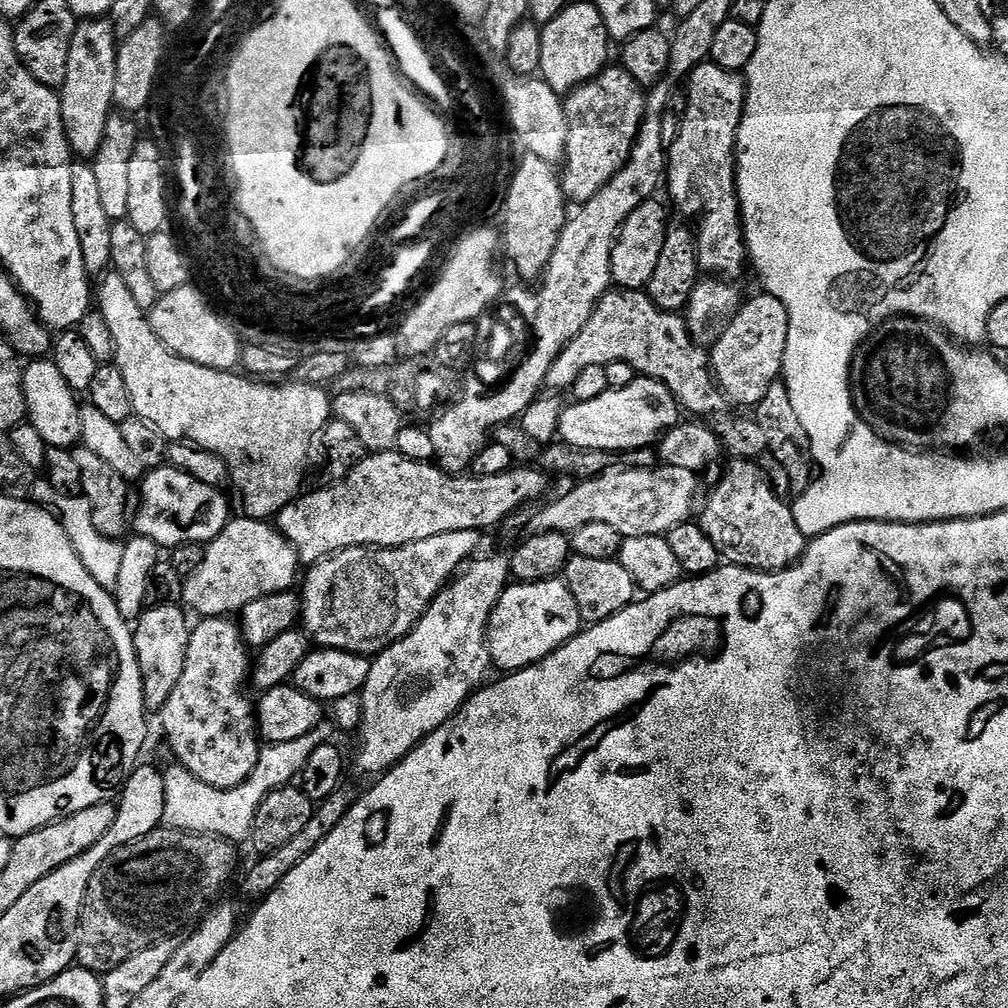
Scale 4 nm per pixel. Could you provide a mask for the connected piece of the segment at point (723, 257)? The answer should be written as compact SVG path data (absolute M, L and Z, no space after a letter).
M711 62L699 64L693 70L690 79L687 81L686 95L688 97L688 110L681 122L680 139L674 143L667 145L666 155L668 157L668 167L666 169L666 192L672 195L672 200L685 212L688 216L700 216L700 221L694 224L696 233L696 249L698 250L698 262L700 263L701 273L707 274L712 278L736 278L732 276L740 276L744 272L744 264L749 263L748 244L744 241L744 223L740 220L740 199L736 193L736 139L738 138L738 130L740 123L744 117L744 101L746 99L746 80L739 72L727 72L722 70Z

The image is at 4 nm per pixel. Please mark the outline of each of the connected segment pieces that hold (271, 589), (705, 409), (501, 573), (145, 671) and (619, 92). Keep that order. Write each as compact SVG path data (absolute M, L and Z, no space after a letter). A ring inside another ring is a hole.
M240 514L237 520L236 517L229 519L222 534L218 534L218 538L214 538L212 543L207 545L206 558L202 558L202 566L198 566L198 570L194 570L194 574L186 577L183 603L193 613L196 611L197 617L222 616L228 618L233 614L243 612L247 604L266 594L289 591L296 580L296 571L301 571L301 568L300 557L297 556L294 546L285 538L279 528L262 520L253 520L247 514Z
M610 290L608 293L602 297L598 302L598 306L594 310L594 314L590 314L590 322L586 322L586 326L582 326L582 330L579 334L574 337L572 341L566 346L566 350L562 350L562 354L558 354L558 358L554 362L554 366L550 366L550 374L548 375L547 387L552 390L560 390L556 388L564 388L564 390L571 389L574 378L578 378L578 374L582 374L582 370L586 370L586 366L598 366L599 364L609 364L610 362L626 362L630 366L634 366L634 370L637 374L642 376L649 376L654 378L658 382L662 382L670 390L670 394L674 394L676 403L680 405L681 409L685 413L693 412L693 417L696 418L708 418L704 416L709 416L709 418L715 417L717 414L723 413L725 411L724 404L726 405L726 397L724 391L720 388L720 385L716 382L716 377L712 374L712 361L710 359L709 353L705 351L701 345L697 344L695 340L692 339L692 335L688 332L688 321L683 315L674 312L664 312L658 306L654 306L654 302L650 302L647 291L641 290L638 292L629 292L627 290Z
M507 555L482 556L469 559L463 571L445 584L432 600L420 621L401 640L379 652L372 660L370 678L366 678L362 689L364 709L358 729L360 749L356 752L357 766L369 772L372 778L379 777L404 759L431 732L438 730L438 726L445 724L485 683L484 675L490 669L488 623L498 598L510 583L510 560Z
M156 602L145 607L139 620L135 621L132 641L142 674L144 707L149 713L159 713L166 706L166 700L174 694L174 688L182 678L182 668L186 666L186 650L192 637L187 615L189 613L179 603Z
M609 66L589 84L568 93L564 106L564 112L568 116L568 150L562 161L565 201L572 203L573 200L573 205L576 206L585 204L590 198L594 198L594 194L598 194L598 190L602 190L602 186L606 186L606 182L610 182L610 178L614 178L614 174L622 170L640 133L645 111L645 85L639 84L622 66Z

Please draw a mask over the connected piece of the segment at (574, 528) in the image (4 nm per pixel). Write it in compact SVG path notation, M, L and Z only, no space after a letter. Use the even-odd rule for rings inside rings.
M660 464L654 468L625 468L613 466L589 480L579 481L569 490L565 496L560 496L557 500L552 500L533 520L530 520L530 528L533 533L541 532L563 532L571 534L582 530L590 522L606 522L609 526L614 526L618 534L625 538L642 538L643 536L667 537L674 526L682 526L693 519L694 509L698 504L700 492L700 479L697 473L690 470L682 470L682 466L670 466Z

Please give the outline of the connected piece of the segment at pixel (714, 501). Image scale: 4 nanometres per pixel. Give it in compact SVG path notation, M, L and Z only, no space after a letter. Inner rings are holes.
M733 458L728 462L724 477L713 486L708 497L703 497L698 512L700 528L714 542L721 561L729 565L752 568L755 572L781 572L792 567L802 558L806 538L798 530L798 522L794 522L791 503L772 489L759 463Z

